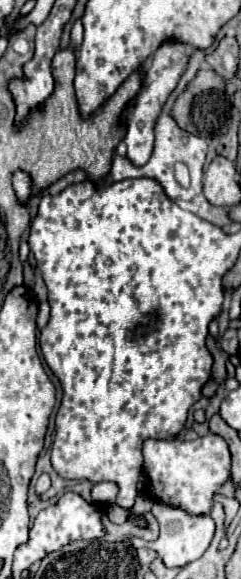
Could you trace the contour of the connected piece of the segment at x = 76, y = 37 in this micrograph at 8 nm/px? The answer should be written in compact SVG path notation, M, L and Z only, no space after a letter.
M81 18L77 19L72 27L70 35L70 47L77 51L83 40L83 26L81 23Z

